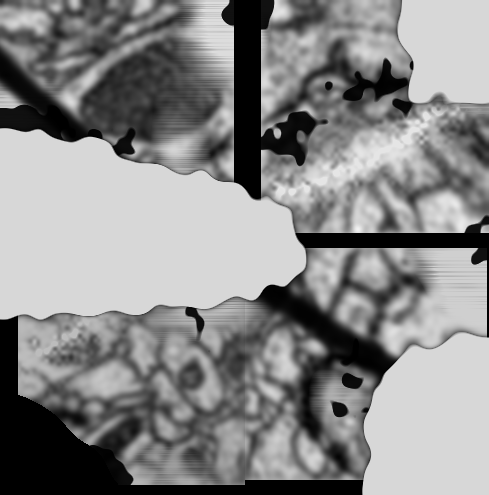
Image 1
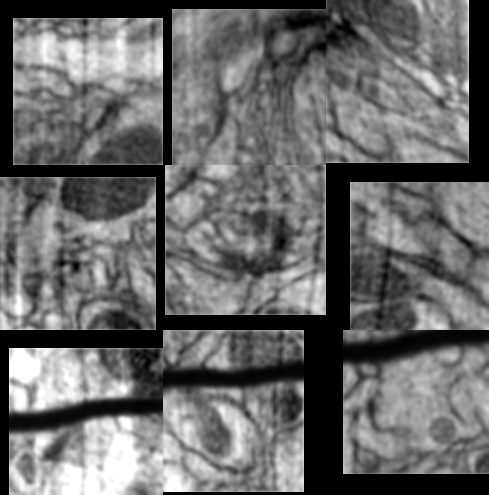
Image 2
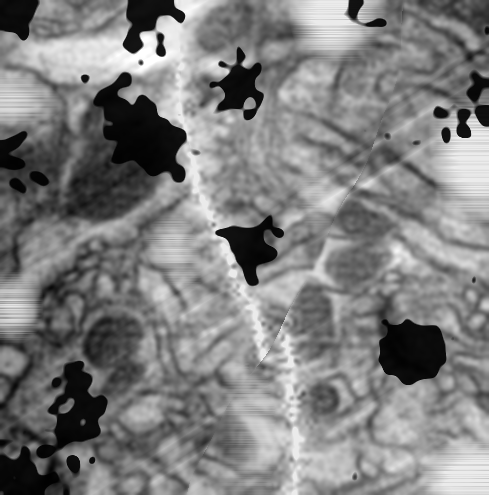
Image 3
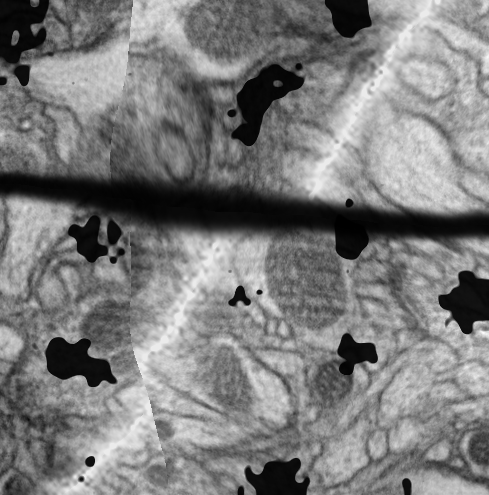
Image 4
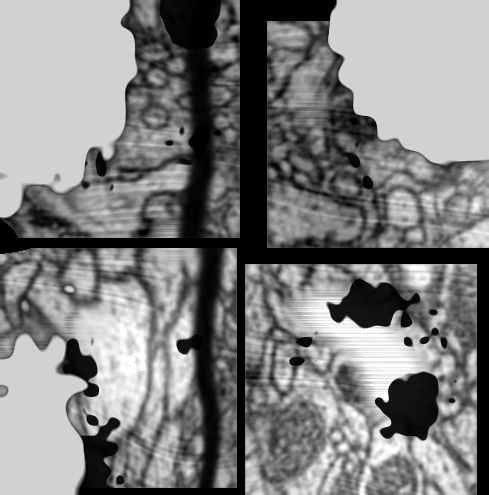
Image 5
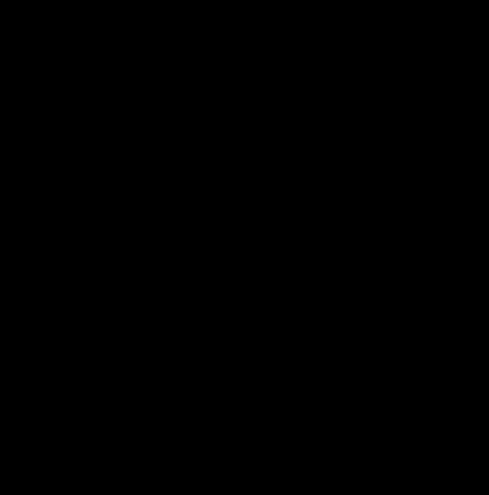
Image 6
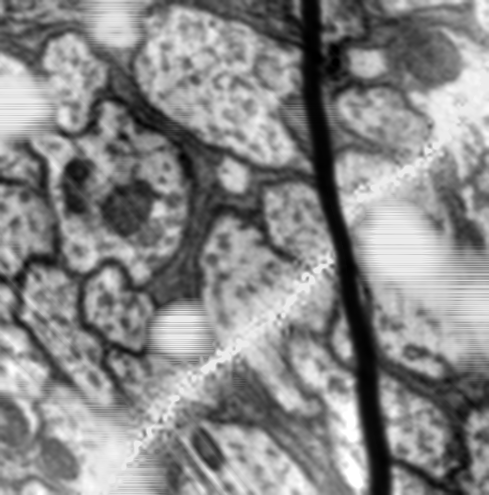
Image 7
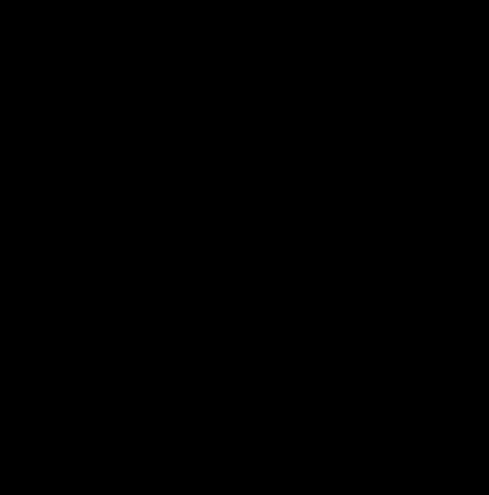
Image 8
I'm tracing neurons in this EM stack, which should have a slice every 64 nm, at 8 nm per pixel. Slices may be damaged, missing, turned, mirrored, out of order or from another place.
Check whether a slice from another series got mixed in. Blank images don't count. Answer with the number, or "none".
7

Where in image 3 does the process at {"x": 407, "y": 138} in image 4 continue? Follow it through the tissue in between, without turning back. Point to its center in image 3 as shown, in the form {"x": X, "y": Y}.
{"x": 436, "y": 135}

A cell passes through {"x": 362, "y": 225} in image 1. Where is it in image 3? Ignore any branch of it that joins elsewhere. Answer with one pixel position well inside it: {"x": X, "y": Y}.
{"x": 306, "y": 157}

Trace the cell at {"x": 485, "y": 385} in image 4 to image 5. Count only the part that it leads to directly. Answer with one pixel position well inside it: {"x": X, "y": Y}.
{"x": 291, "y": 277}

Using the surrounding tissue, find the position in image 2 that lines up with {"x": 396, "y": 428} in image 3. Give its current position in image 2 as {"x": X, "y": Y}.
{"x": 399, "y": 409}

